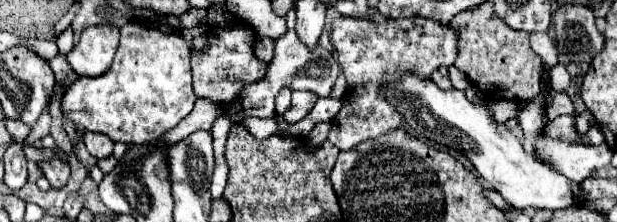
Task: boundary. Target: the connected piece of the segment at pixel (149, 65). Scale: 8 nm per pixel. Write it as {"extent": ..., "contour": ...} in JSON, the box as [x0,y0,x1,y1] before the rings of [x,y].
{"extent":[61,23,195,143],"contour":[[[127,23],[121,27],[121,43],[115,55],[113,67],[103,77],[79,77],[67,89],[61,99],[61,119],[73,123],[81,131],[105,133],[111,141],[131,143],[151,143],[161,135],[171,131],[183,117],[187,117],[195,105],[195,91],[189,67],[189,49],[179,33],[163,35],[155,27]]]}

